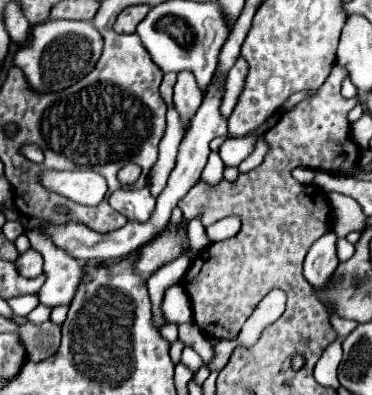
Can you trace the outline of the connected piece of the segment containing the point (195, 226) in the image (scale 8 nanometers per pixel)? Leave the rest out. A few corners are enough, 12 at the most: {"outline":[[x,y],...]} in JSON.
{"outline":[[201,217],[187,225],[191,251],[197,255],[209,245]]}

